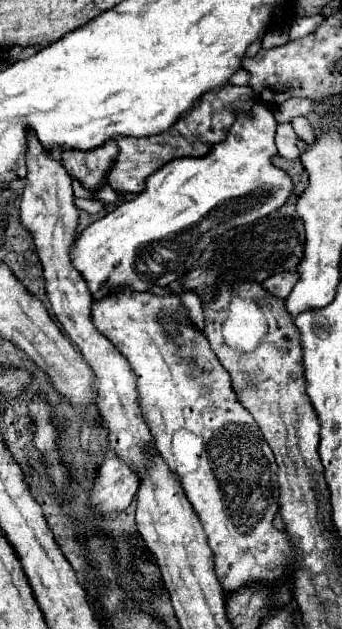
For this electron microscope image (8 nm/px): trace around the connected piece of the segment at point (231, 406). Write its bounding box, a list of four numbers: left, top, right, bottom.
[91,287,293,593]

